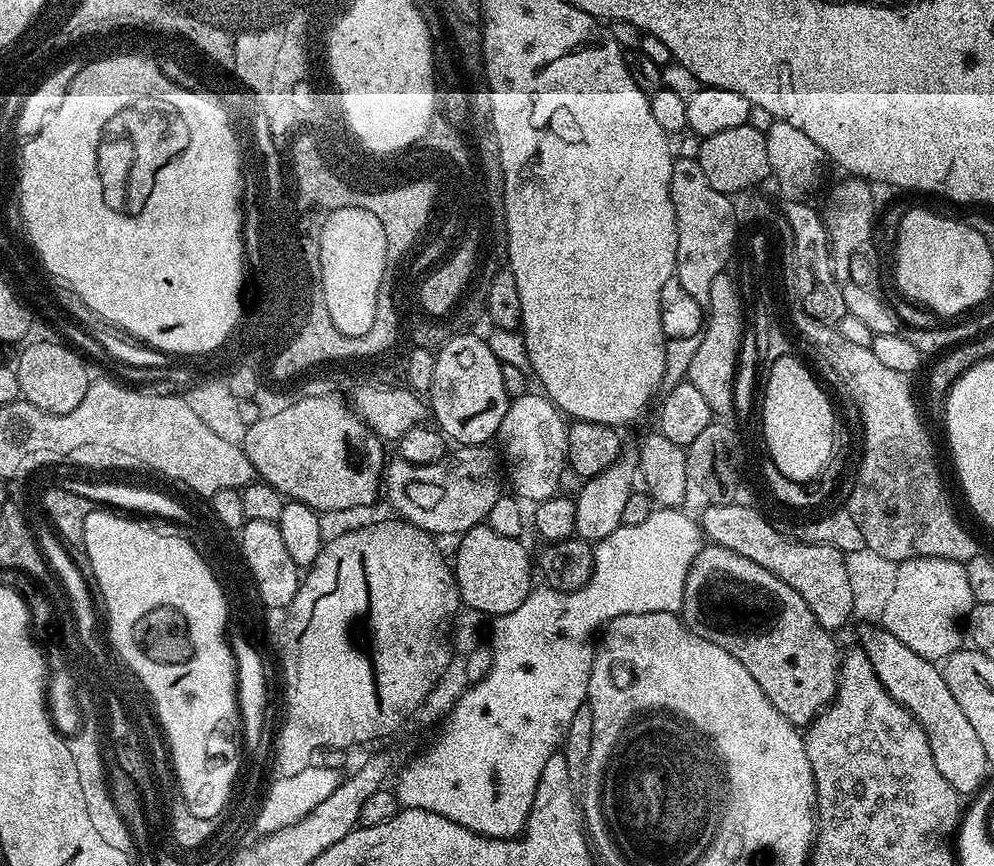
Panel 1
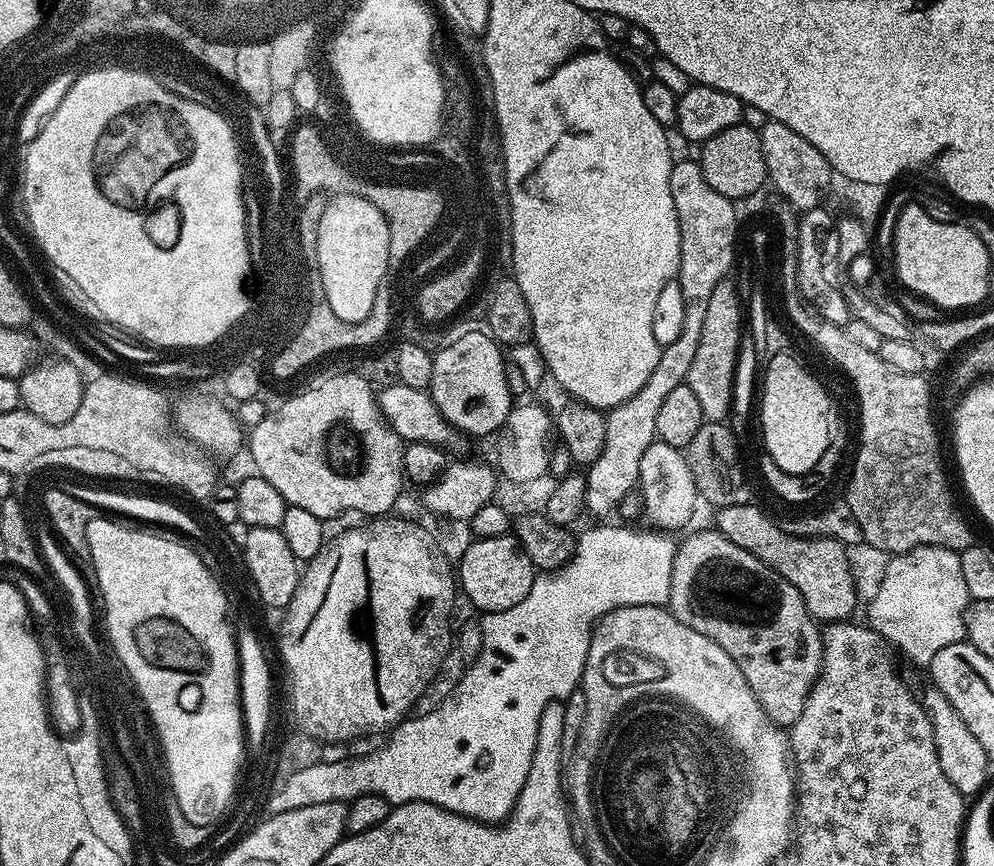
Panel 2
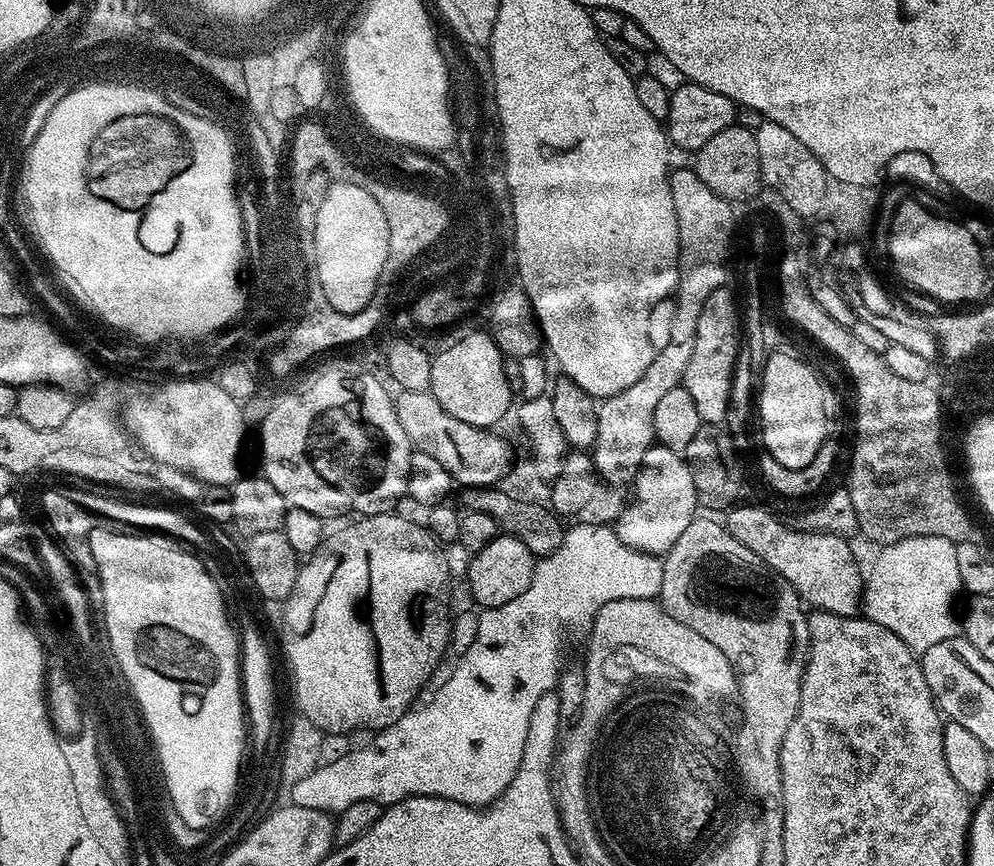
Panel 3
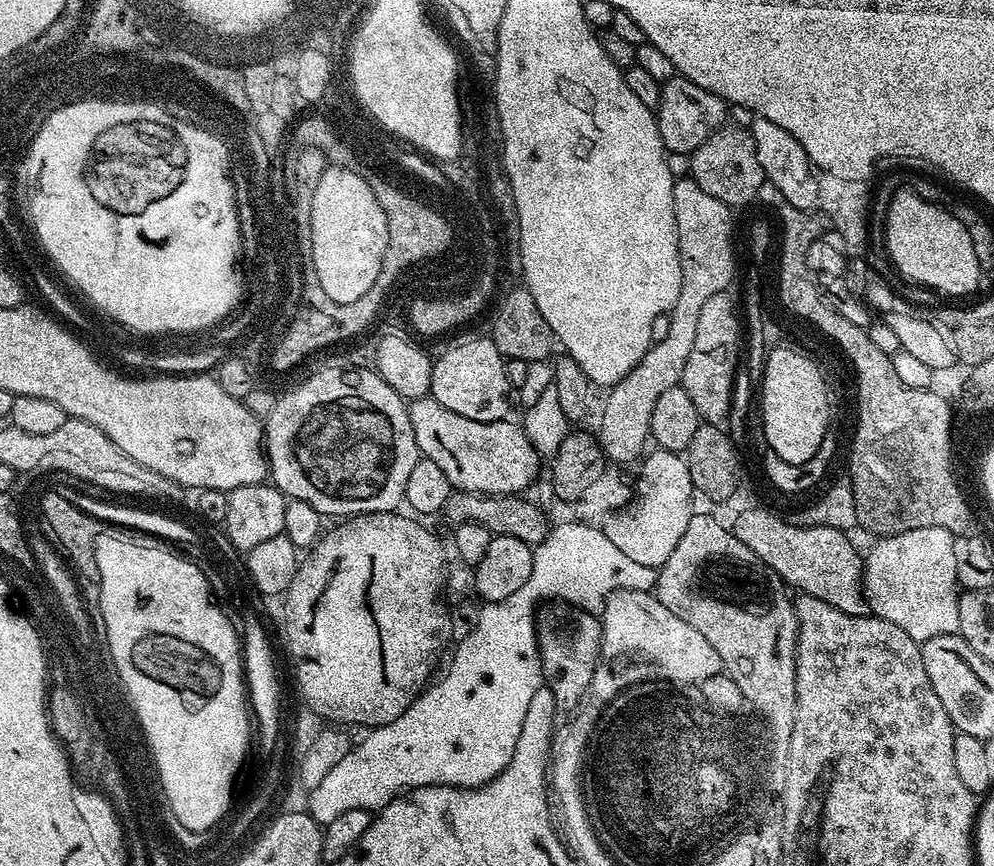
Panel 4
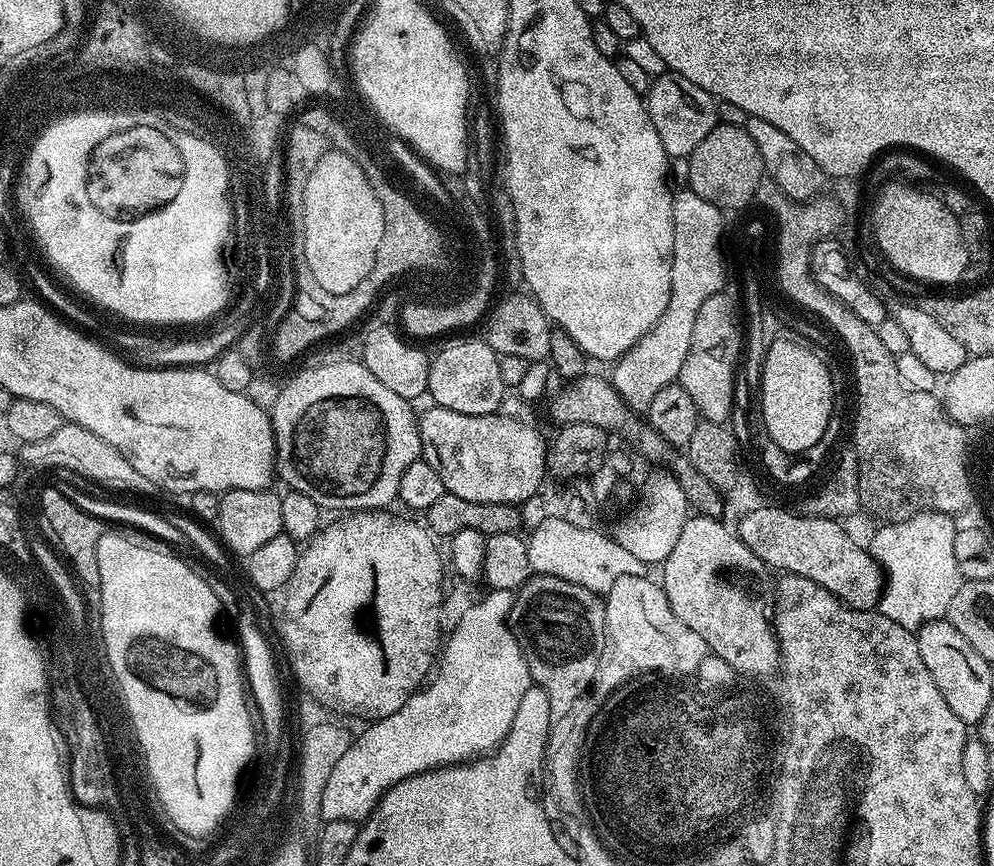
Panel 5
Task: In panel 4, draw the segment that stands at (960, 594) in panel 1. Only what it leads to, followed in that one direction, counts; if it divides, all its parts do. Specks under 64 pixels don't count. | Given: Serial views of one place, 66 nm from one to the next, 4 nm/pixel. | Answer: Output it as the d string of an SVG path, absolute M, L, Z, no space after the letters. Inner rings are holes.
M938 526L879 537L864 558L864 596L869 611L901 627L919 644L942 634L957 633L959 584L955 569L955 537L955 533Z

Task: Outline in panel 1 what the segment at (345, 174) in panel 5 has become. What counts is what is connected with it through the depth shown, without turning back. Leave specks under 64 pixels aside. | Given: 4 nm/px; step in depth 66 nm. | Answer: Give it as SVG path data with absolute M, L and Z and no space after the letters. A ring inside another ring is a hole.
M340 208L327 213L321 236L322 290L334 326L346 336L364 336L374 326L383 271L390 258L382 222L360 208Z

